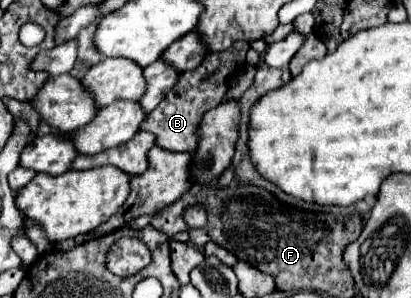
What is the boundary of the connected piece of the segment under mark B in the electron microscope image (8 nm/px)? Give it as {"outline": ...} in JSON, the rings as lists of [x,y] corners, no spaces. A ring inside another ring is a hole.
{"outline":[[[238,41],[234,43],[234,47],[226,51],[208,53],[206,59],[196,69],[184,71],[180,75],[176,87],[142,123],[144,131],[152,131],[156,135],[158,147],[164,147],[168,151],[194,151],[194,143],[198,143],[198,123],[202,121],[202,115],[224,101],[228,81],[238,71],[236,59],[244,59],[248,49],[250,45],[246,41]]]}

